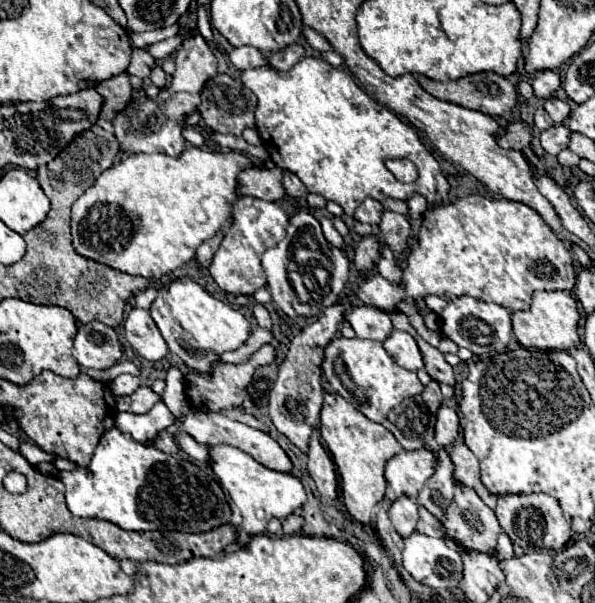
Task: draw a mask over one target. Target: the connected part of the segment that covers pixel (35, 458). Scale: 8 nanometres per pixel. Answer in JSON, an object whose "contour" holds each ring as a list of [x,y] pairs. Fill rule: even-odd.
{"contour":[[[24,442],[24,444],[20,446],[20,454],[22,454],[32,466],[36,466],[36,464],[40,464],[40,462],[54,462],[54,460],[56,460],[54,454],[42,450],[38,444],[28,444],[28,442]]]}

